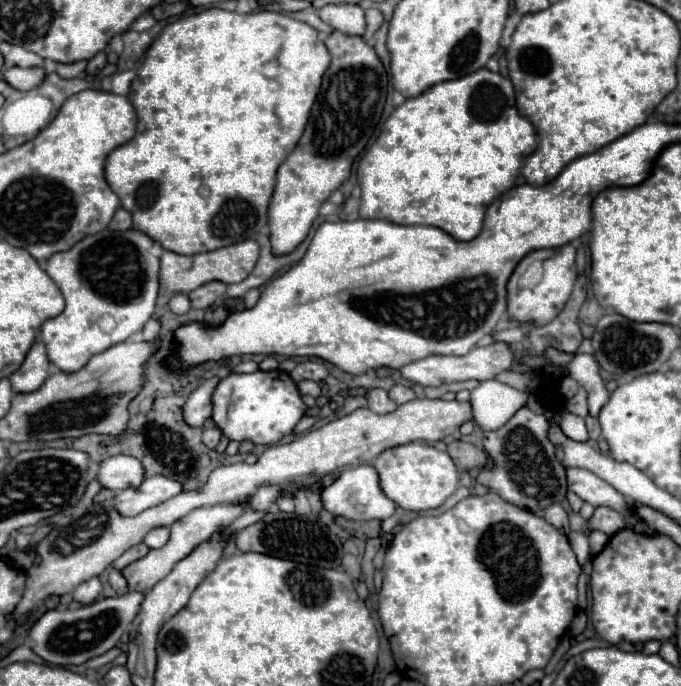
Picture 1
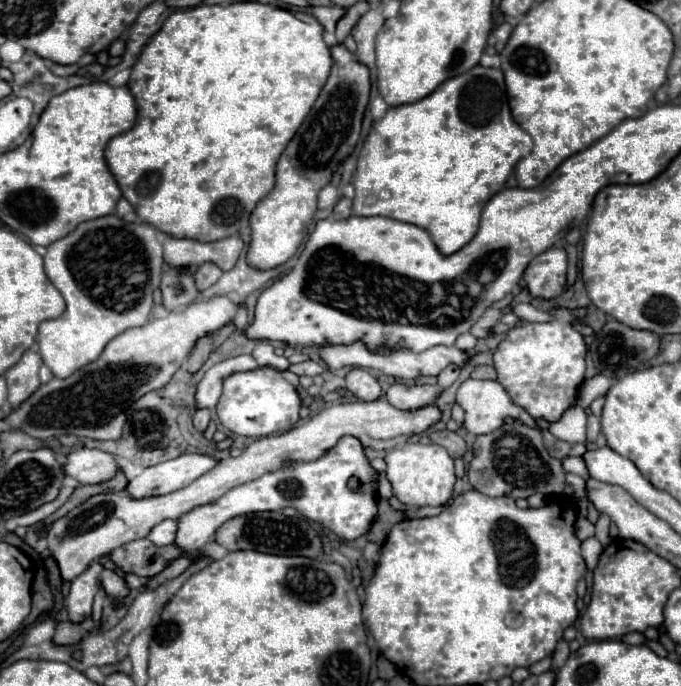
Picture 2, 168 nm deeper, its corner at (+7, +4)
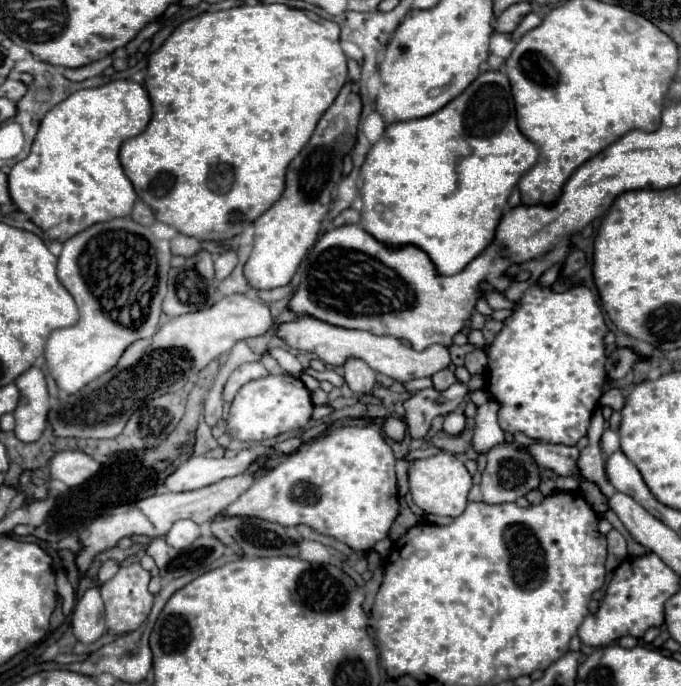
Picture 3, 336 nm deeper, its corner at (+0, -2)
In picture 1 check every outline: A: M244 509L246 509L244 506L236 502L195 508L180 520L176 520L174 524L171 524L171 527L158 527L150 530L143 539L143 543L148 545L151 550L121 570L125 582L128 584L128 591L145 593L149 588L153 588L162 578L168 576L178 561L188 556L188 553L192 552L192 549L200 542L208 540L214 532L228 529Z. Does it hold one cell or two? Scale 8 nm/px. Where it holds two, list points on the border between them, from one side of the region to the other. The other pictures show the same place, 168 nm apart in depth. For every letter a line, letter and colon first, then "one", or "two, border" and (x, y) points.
A: two, border (169, 527), (168, 539), (159, 547), (151, 549)

